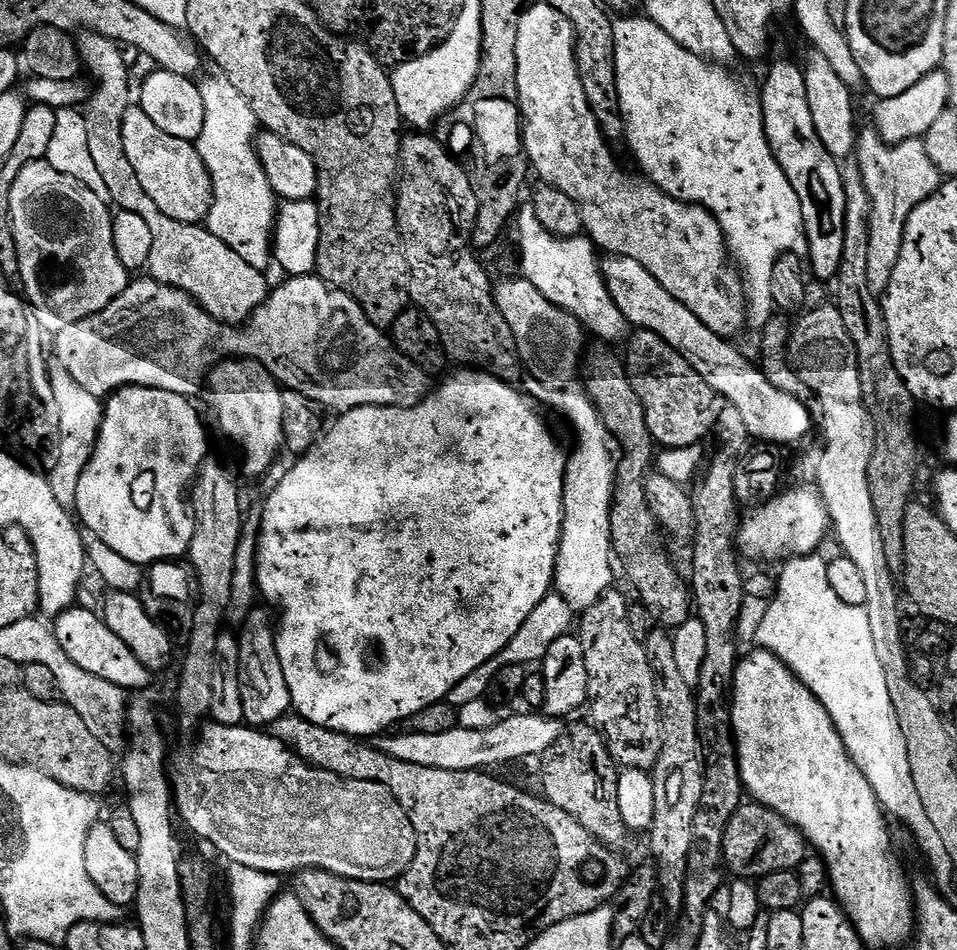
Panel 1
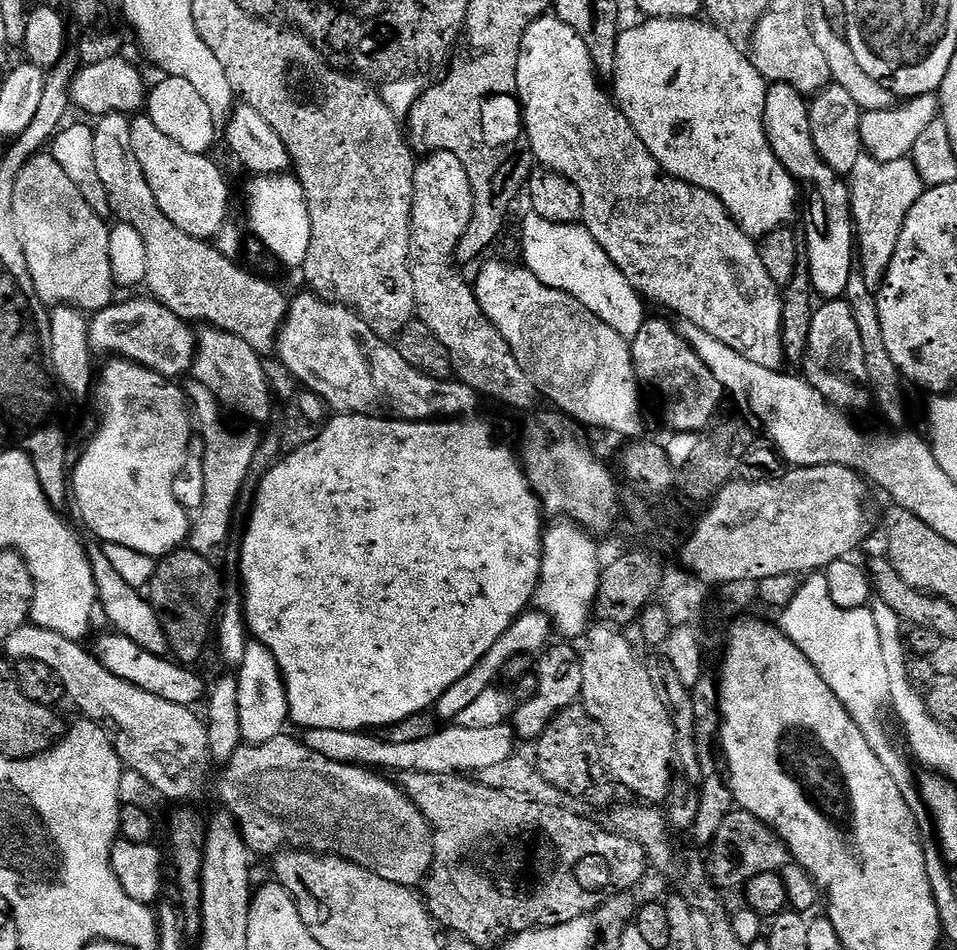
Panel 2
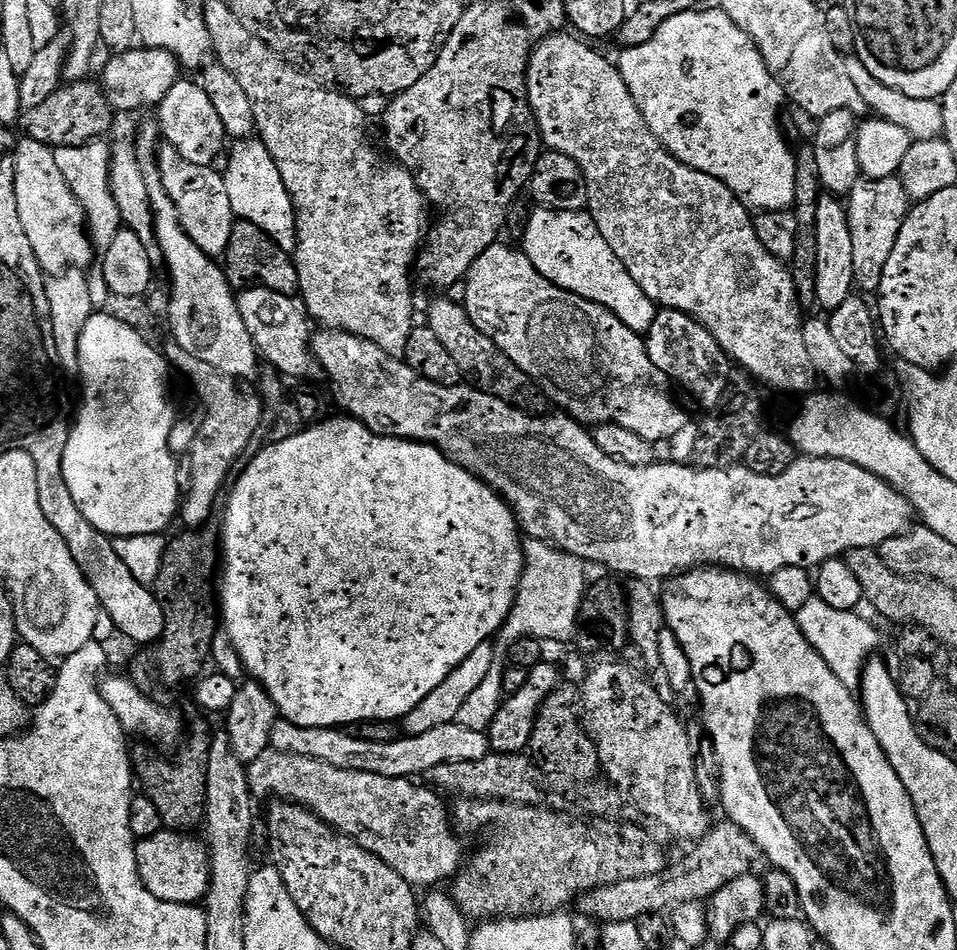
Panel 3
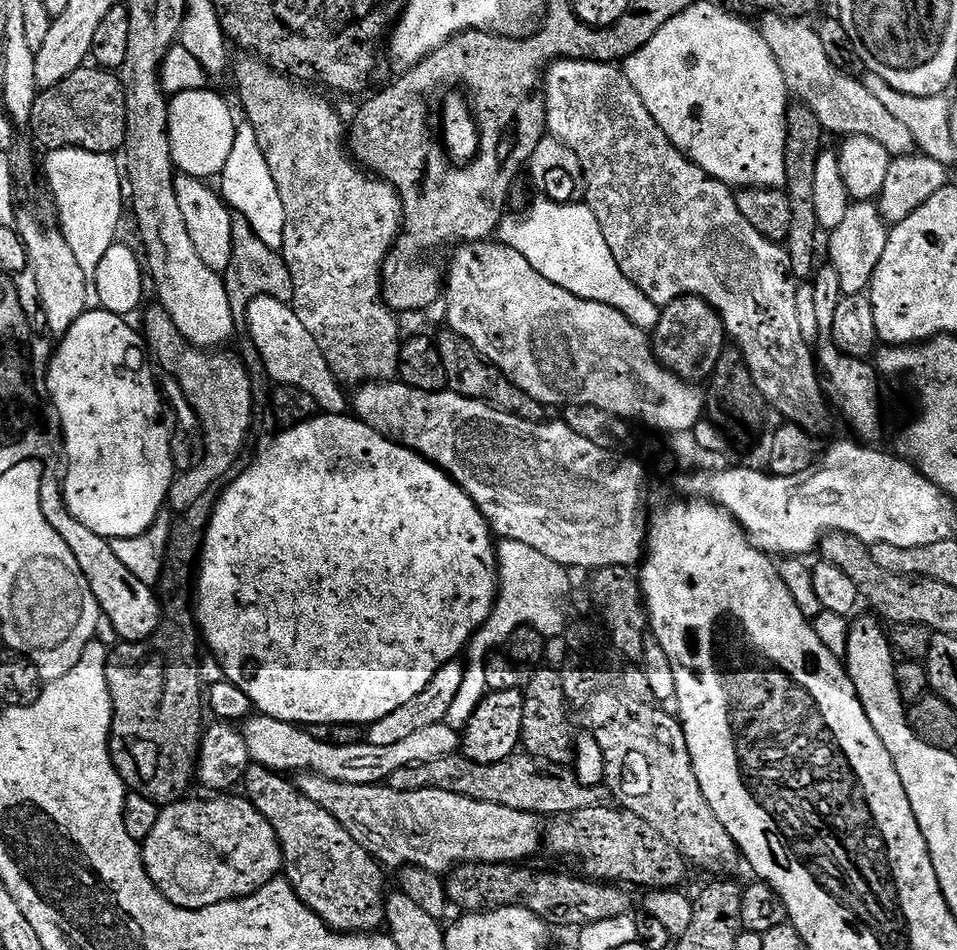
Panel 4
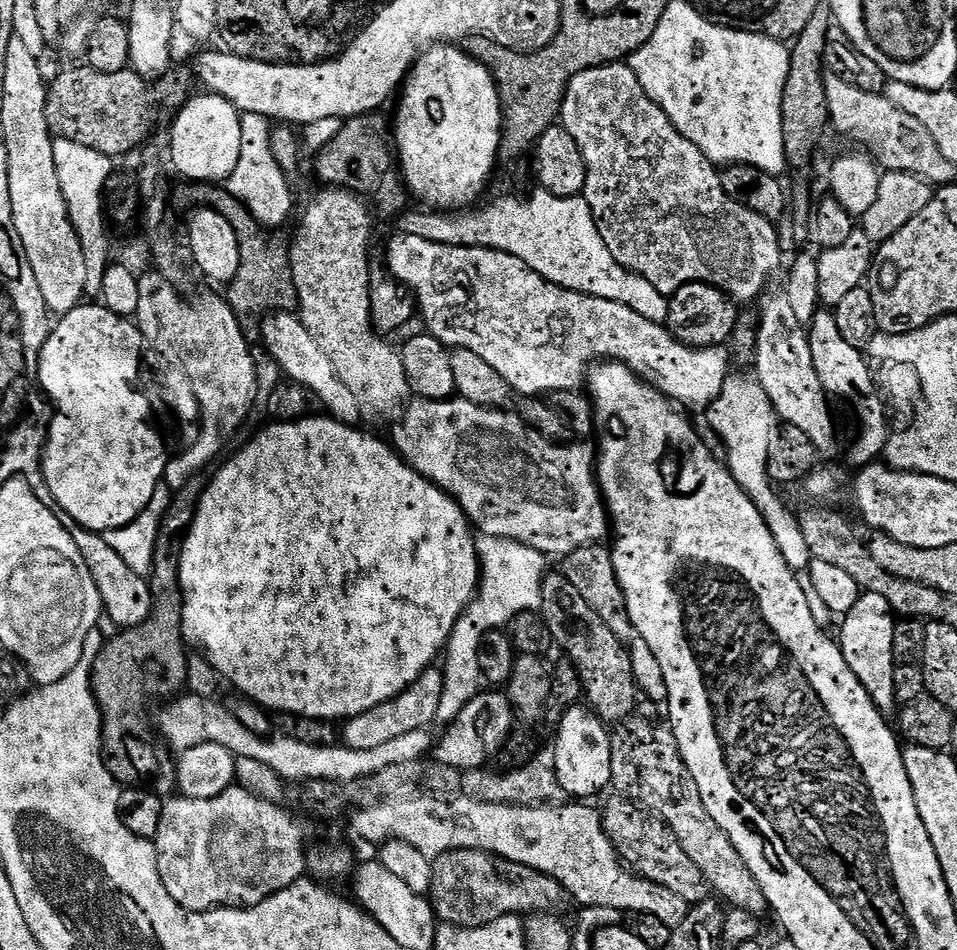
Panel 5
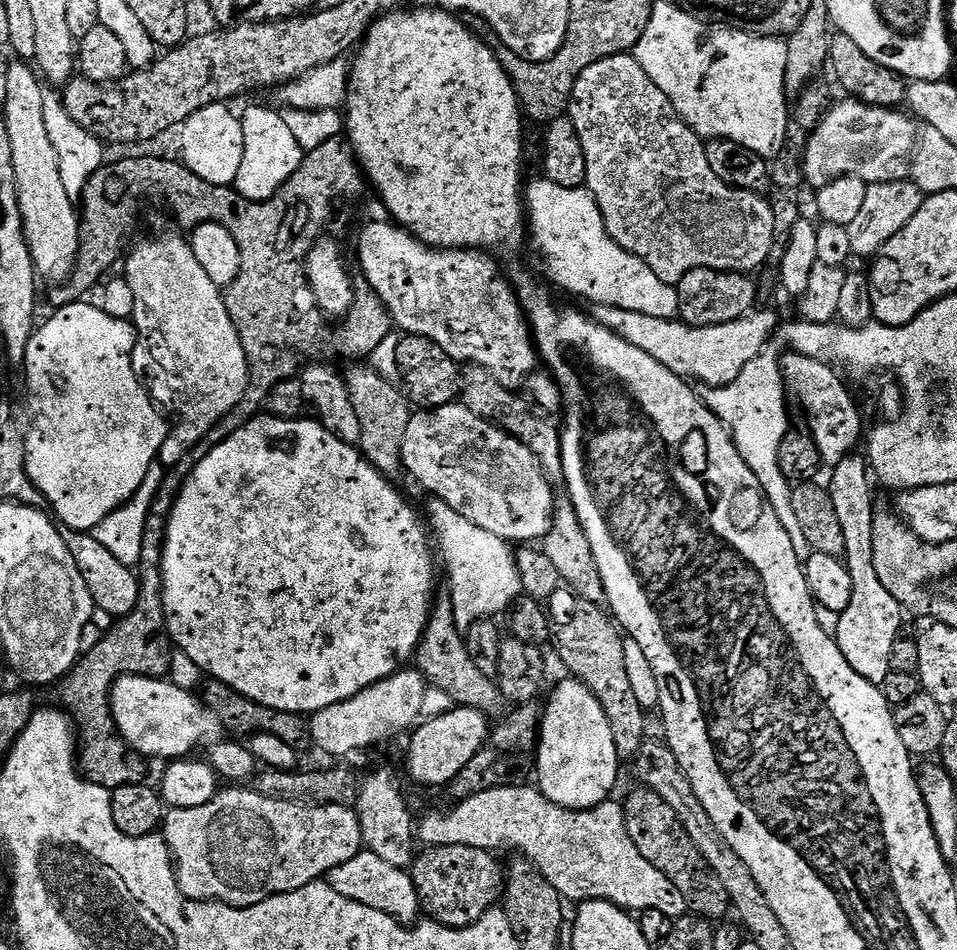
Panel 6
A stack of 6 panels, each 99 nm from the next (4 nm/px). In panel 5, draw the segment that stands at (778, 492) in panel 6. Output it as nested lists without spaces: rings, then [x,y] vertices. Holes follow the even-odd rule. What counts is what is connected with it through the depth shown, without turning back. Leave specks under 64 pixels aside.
[[[729,375],[724,381],[720,396],[707,409],[708,424],[720,435],[722,443],[728,447],[726,463],[732,472],[732,477],[742,486],[742,490],[758,506],[770,534],[774,534],[774,542],[778,542],[778,550],[782,550],[782,558],[786,558],[786,566],[792,572],[807,572],[812,563],[810,546],[806,546],[806,538],[802,538],[800,521],[797,513],[791,512],[784,505],[768,478],[768,451],[770,442],[768,437],[774,431],[774,409],[768,401],[766,390],[762,390],[759,380],[748,376]]]

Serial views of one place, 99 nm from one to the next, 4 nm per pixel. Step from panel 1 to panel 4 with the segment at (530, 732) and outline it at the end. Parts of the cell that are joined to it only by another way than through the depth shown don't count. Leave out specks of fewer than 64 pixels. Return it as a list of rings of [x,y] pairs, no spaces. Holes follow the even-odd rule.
[[[259,714],[243,721],[242,735],[251,763],[261,764],[277,774],[311,774],[325,776],[347,784],[379,784],[387,781],[402,766],[434,762],[434,758],[455,756],[461,751],[461,733],[451,728],[451,723],[425,726],[424,729],[410,734],[395,746],[374,746],[367,742],[350,746],[334,746],[318,742],[301,725],[282,722]]]

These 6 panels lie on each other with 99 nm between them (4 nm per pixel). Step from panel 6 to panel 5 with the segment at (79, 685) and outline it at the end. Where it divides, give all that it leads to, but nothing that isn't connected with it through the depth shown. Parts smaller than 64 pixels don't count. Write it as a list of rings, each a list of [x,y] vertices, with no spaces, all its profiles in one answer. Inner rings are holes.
[[[166,590],[164,600],[158,600],[158,608],[152,608],[137,628],[123,629],[105,643],[92,667],[92,693],[96,705],[100,707],[102,721],[104,765],[117,784],[139,785],[161,798],[171,797],[176,788],[176,760],[167,747],[155,748],[158,740],[153,729],[151,732],[147,728],[148,712],[144,709],[144,703],[148,696],[152,700],[163,701],[185,691],[188,656],[184,653],[183,605],[184,600],[170,600]]]

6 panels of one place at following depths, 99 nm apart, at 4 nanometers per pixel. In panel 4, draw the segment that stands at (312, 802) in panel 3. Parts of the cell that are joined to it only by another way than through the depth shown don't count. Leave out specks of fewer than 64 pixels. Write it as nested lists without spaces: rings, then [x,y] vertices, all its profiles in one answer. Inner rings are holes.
[[[300,774],[295,786],[310,802],[318,802],[322,810],[332,815],[358,842],[358,846],[380,861],[381,865],[399,870],[405,866],[421,868],[427,872],[447,874],[461,864],[516,864],[542,848],[542,820],[533,812],[510,810],[506,806],[494,806],[490,802],[478,802],[474,798],[462,798],[462,794],[450,794],[446,790],[394,790],[379,784],[347,784],[325,776]]]

